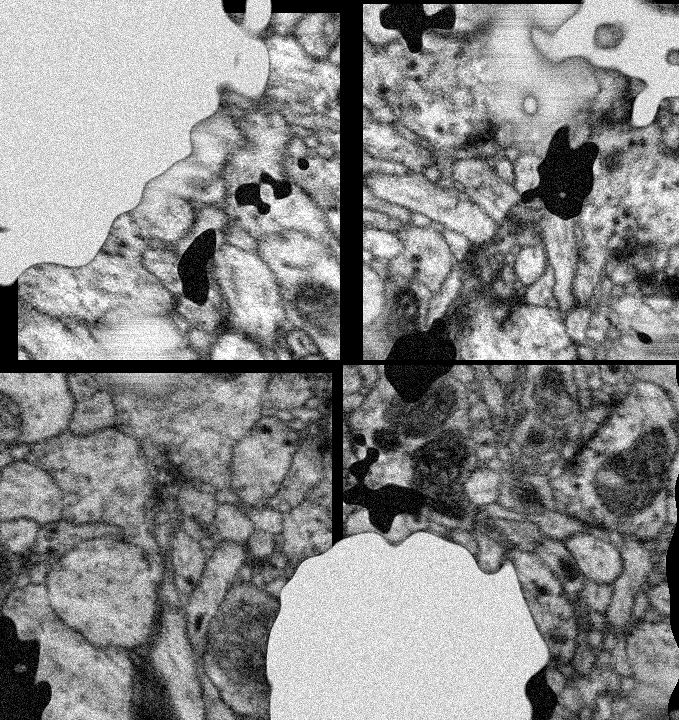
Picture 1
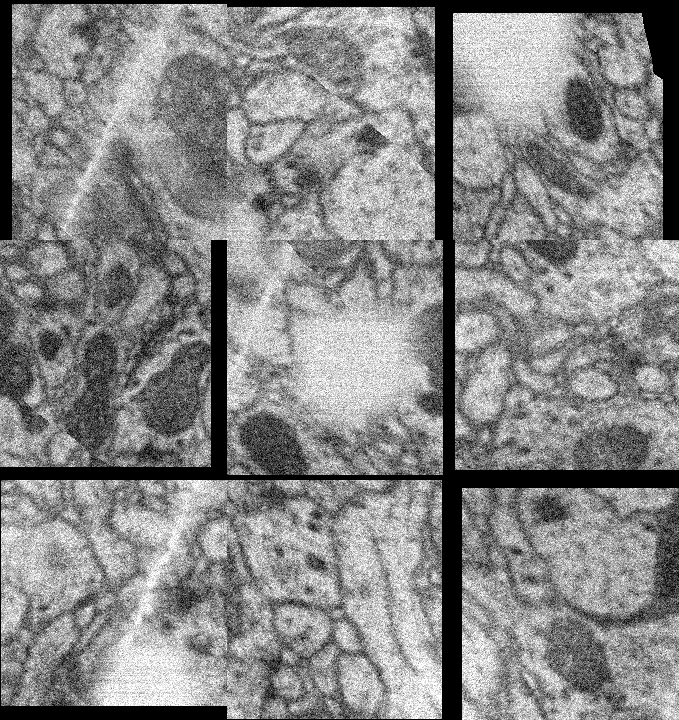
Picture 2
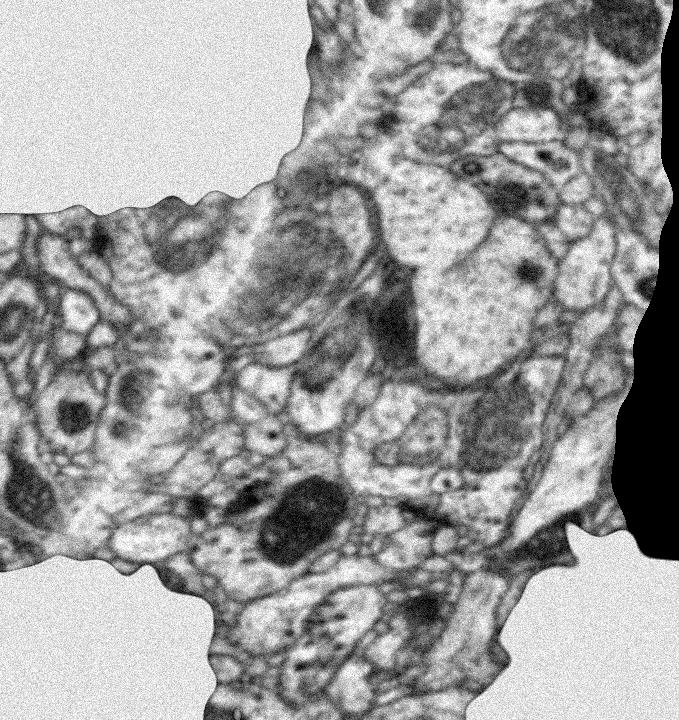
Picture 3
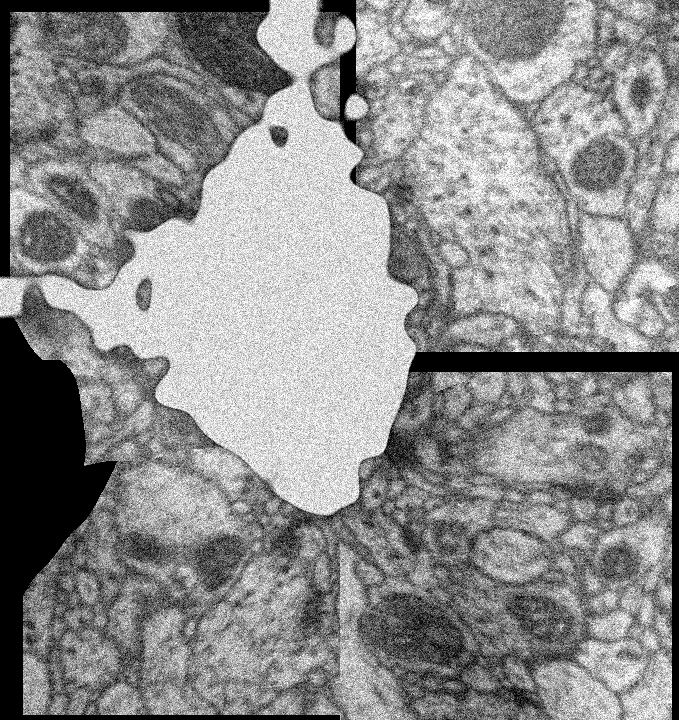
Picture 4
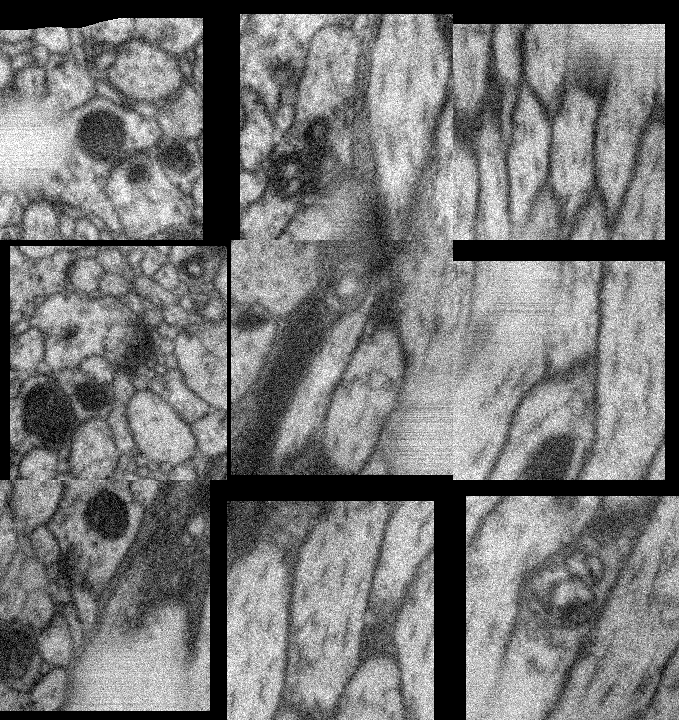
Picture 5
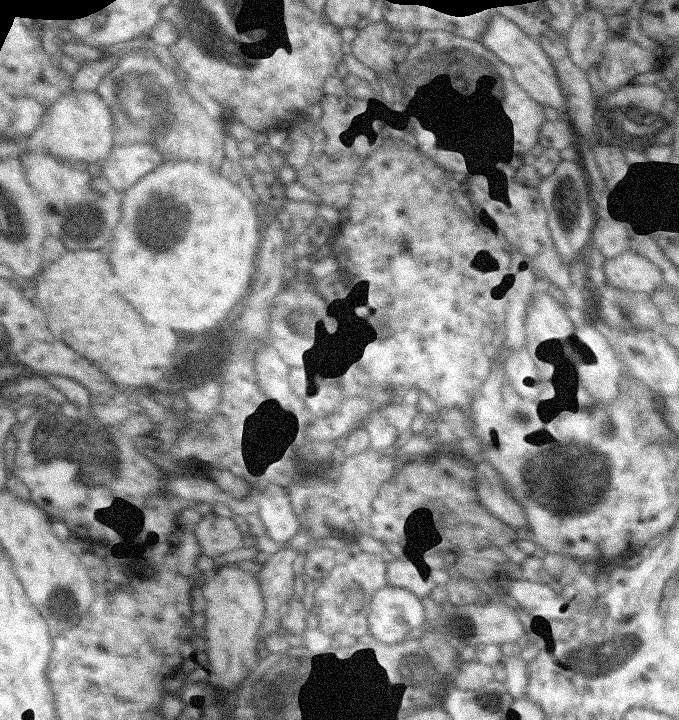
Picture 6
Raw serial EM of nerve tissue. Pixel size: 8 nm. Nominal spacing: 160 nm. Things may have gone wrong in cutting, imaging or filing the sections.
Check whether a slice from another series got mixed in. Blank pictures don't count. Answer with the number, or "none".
5

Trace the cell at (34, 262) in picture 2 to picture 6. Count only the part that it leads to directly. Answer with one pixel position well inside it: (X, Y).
(520, 369)

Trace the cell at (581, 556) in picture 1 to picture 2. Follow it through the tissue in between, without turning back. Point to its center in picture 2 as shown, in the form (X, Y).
(621, 67)

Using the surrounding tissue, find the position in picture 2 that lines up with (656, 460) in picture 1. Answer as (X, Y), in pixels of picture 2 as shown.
(197, 374)

